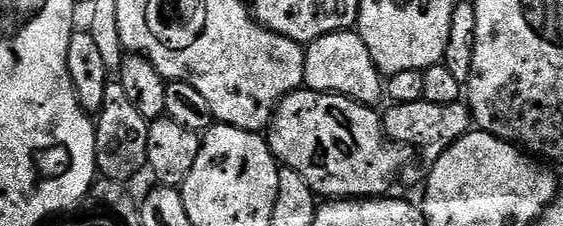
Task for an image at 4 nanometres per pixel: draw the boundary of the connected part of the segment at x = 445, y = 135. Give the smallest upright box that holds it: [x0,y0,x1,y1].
[381,99,472,184]

